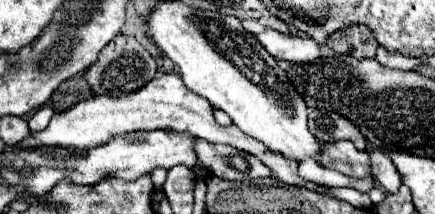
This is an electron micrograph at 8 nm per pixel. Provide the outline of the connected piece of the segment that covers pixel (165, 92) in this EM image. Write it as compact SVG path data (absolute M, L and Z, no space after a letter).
M161 73L159 77L149 81L143 89L139 89L139 93L131 93L131 97L91 97L87 101L77 103L69 111L55 113L45 131L31 133L29 141L23 141L23 145L19 145L19 147L29 149L29 147L37 147L37 145L47 145L47 147L59 145L59 147L67 147L67 149L91 149L91 147L107 143L115 135L133 133L133 131L155 131L155 129L171 129L177 133L187 131L193 137L201 137L211 143L223 143L223 145L237 147L245 153L259 157L267 167L273 169L273 175L279 177L283 183L305 187L305 189L311 189L317 193L329 193L329 189L325 185L305 181L299 175L299 171L297 171L299 161L287 159L285 155L271 151L261 141L257 141L249 135L241 135L241 131L235 125L221 127L219 123L215 123L211 117L209 101L191 93L183 85L179 73Z

